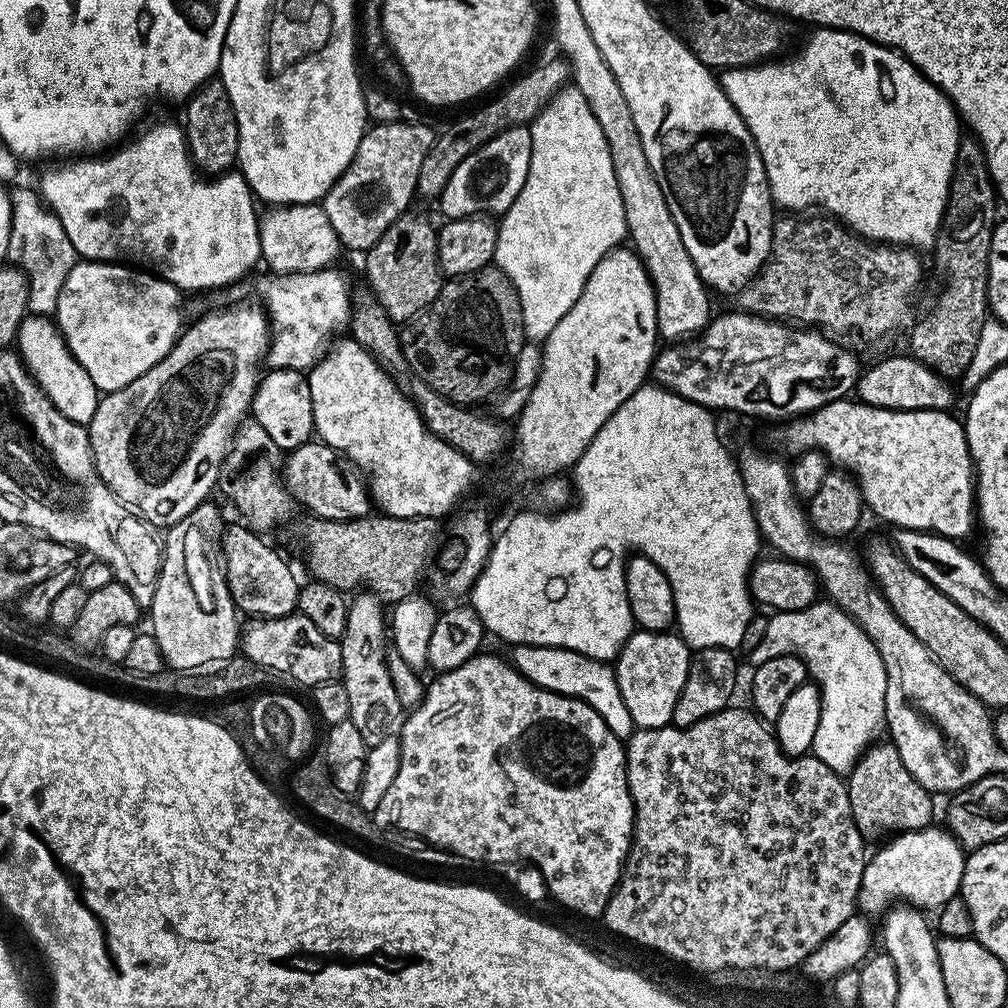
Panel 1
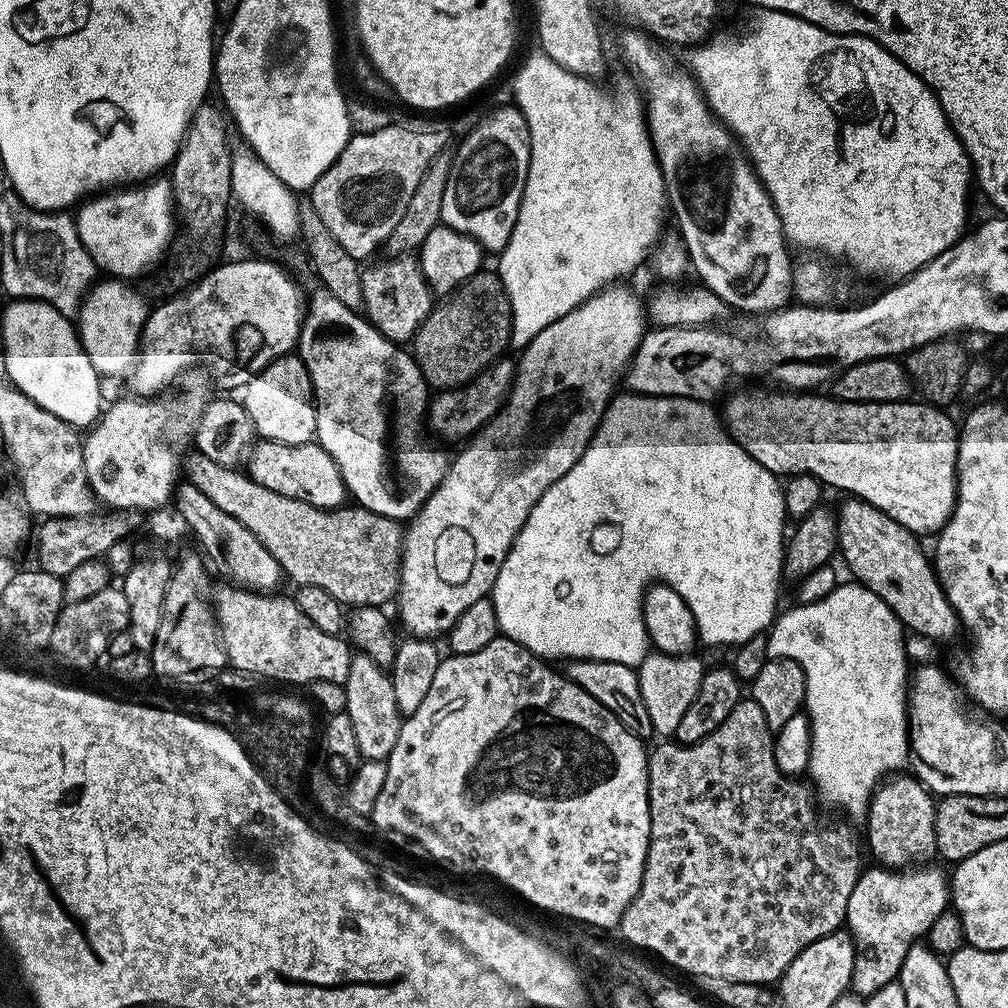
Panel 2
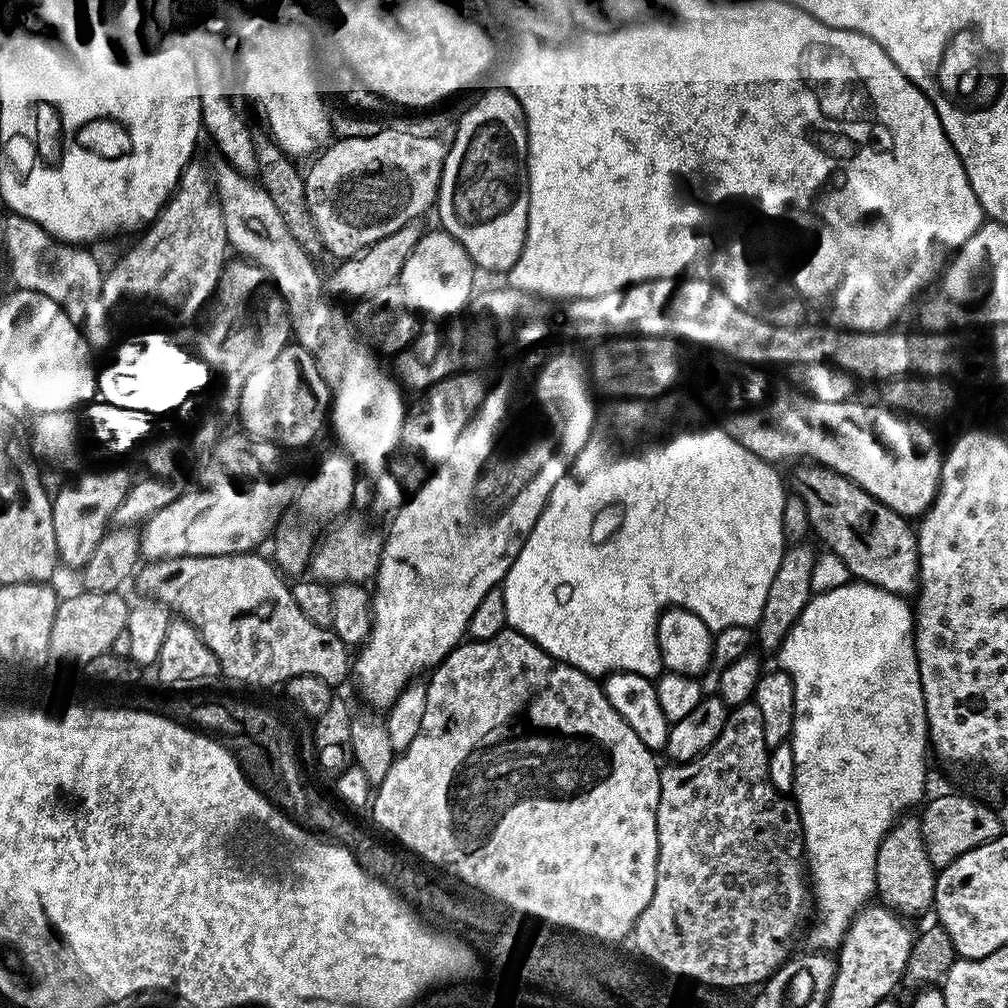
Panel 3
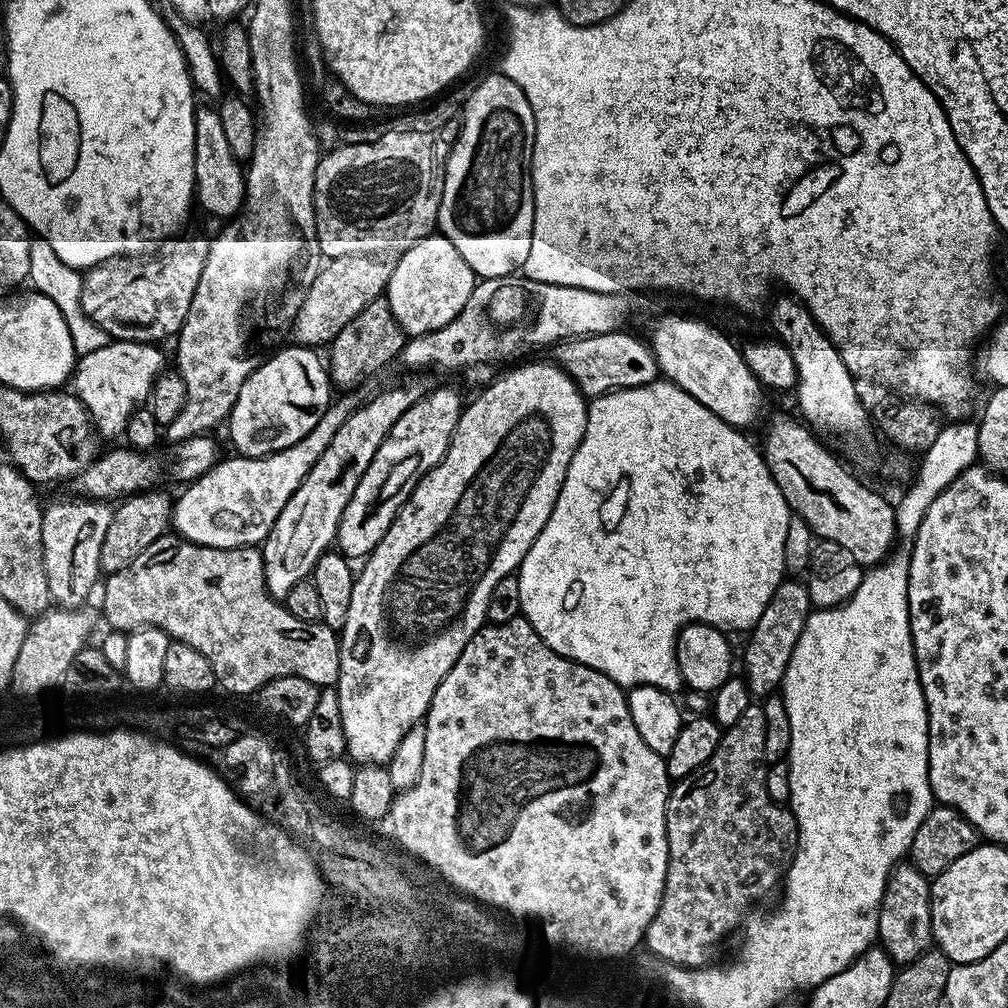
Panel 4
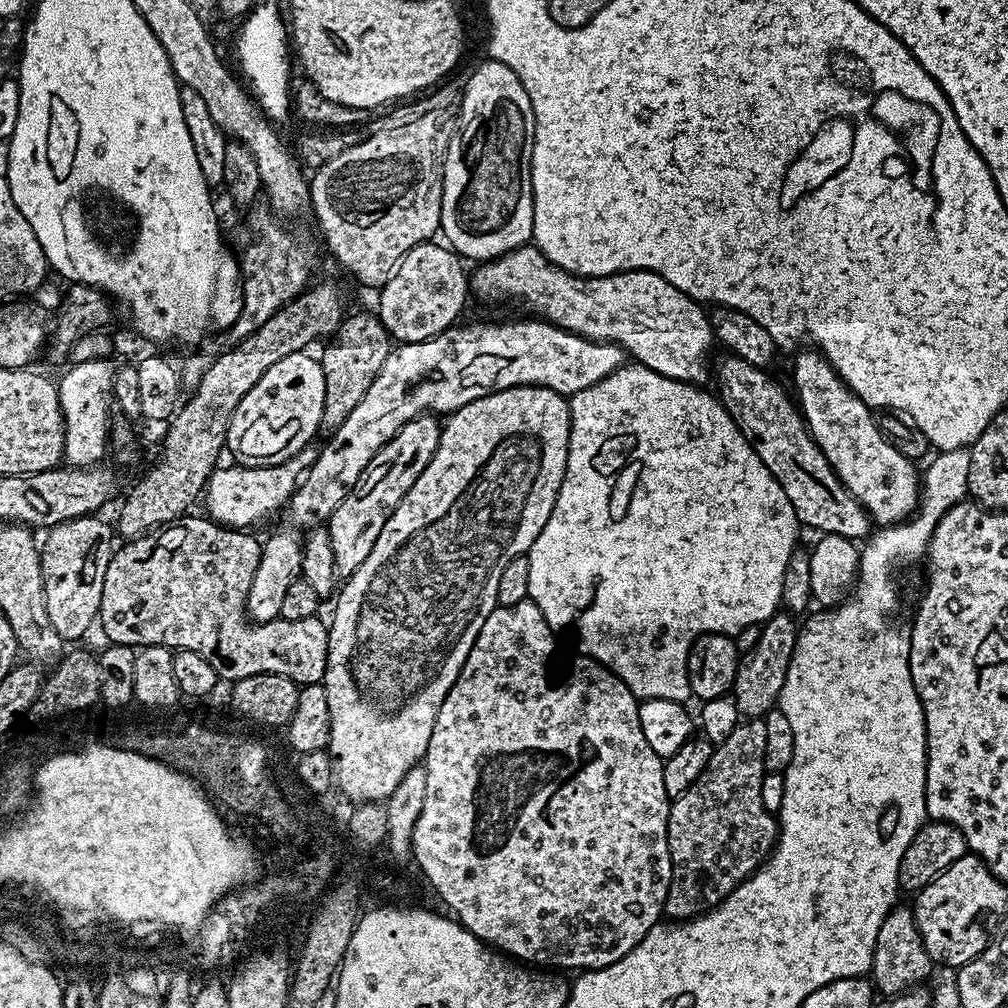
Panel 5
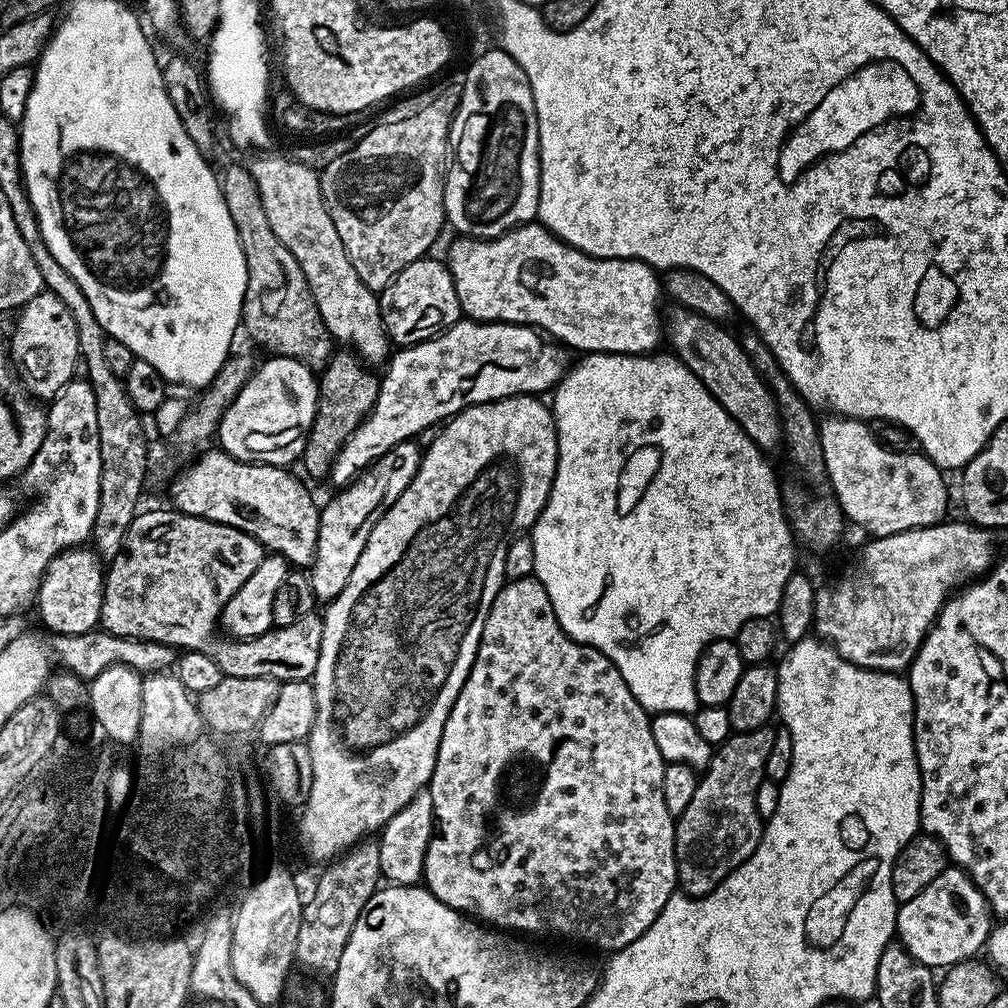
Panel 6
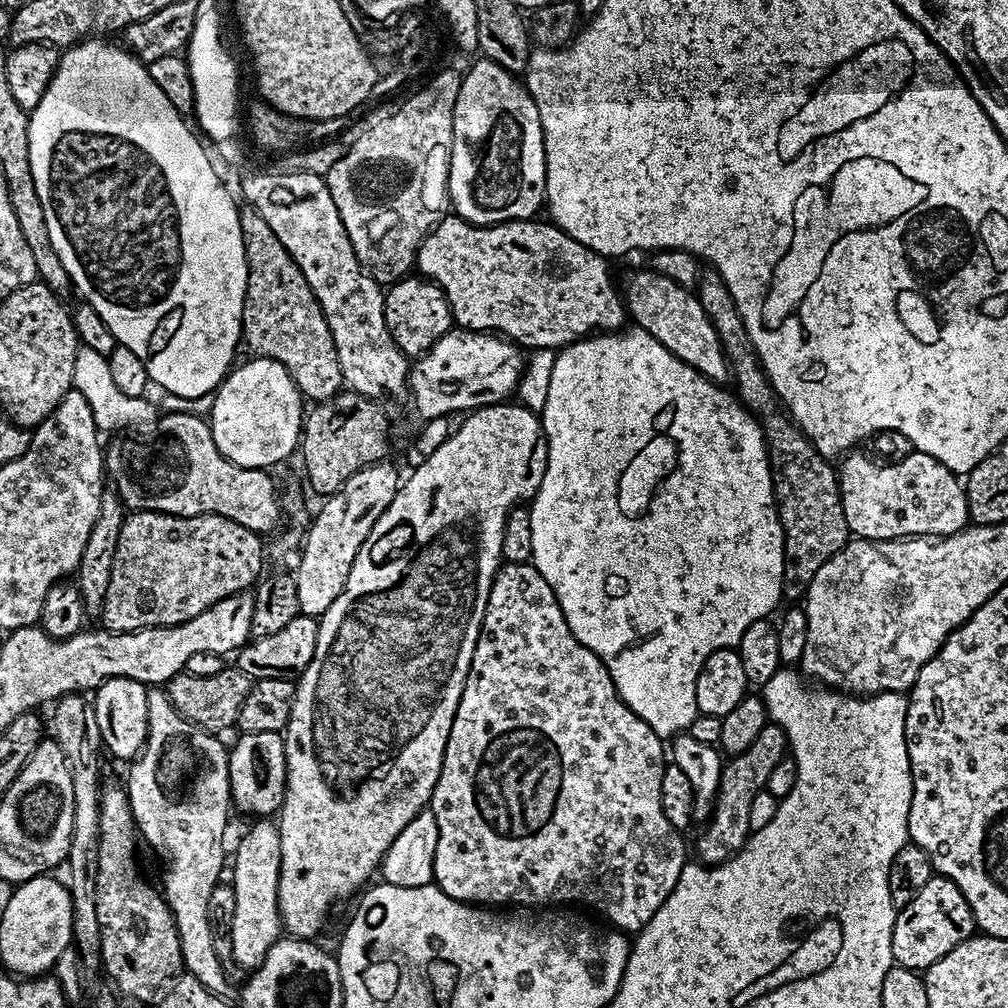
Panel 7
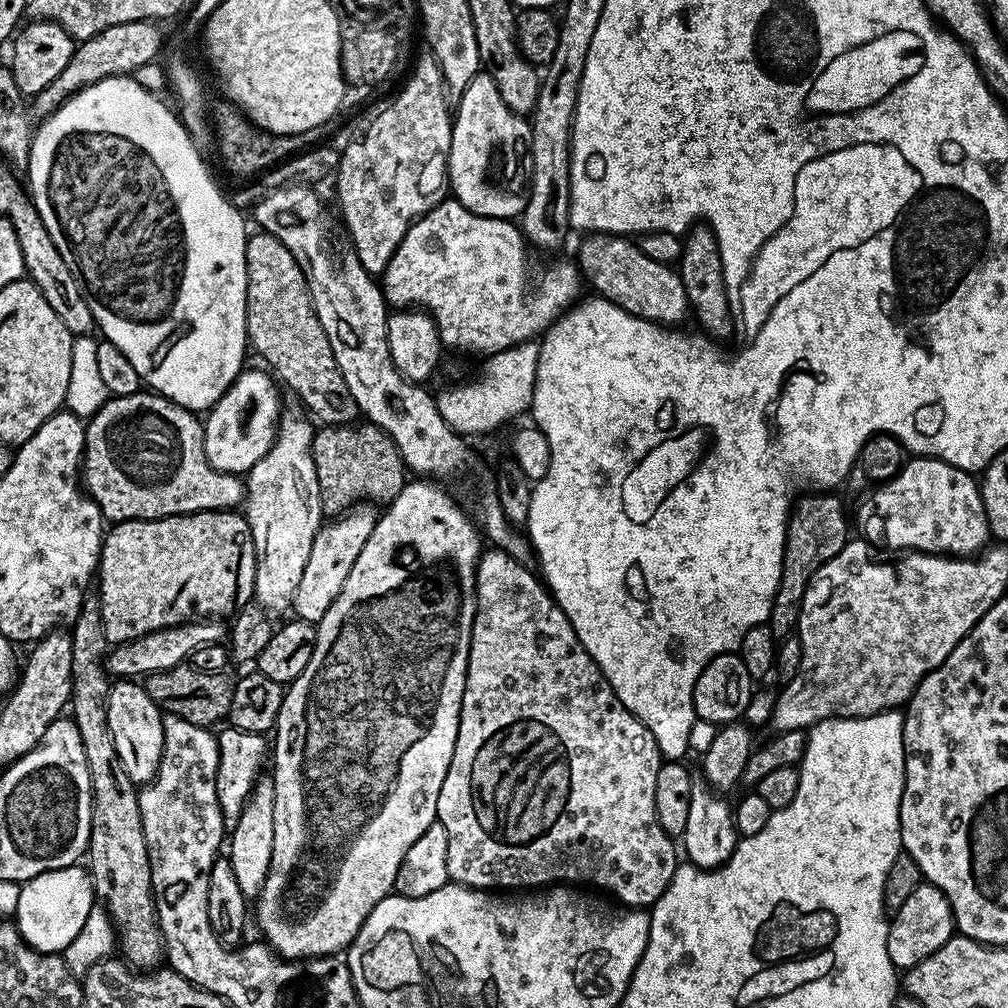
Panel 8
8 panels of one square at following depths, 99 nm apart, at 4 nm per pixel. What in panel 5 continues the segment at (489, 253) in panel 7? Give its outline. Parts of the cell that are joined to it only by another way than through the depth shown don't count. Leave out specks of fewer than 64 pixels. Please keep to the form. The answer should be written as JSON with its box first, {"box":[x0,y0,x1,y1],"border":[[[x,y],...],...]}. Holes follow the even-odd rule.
{"box":[470,246,714,386],"border":[[[525,246],[516,248],[513,252],[507,252],[505,256],[498,256],[495,260],[486,260],[479,265],[480,268],[476,273],[471,273],[470,276],[470,292],[473,297],[481,296],[484,300],[521,300],[526,307],[529,308],[529,313],[535,314],[539,319],[546,320],[550,324],[556,324],[560,328],[564,328],[567,332],[573,332],[579,336],[585,336],[588,340],[597,340],[598,342],[606,342],[607,344],[616,344],[623,348],[625,353],[635,363],[642,364],[644,367],[654,370],[658,374],[662,374],[666,378],[674,378],[682,380],[685,384],[694,384],[697,386],[707,385],[707,380],[710,380],[710,364],[708,368],[708,355],[714,349],[714,341],[712,339],[712,321],[707,311],[703,312],[701,301],[691,300],[686,293],[678,290],[678,286],[670,286],[670,282],[666,282],[666,278],[662,278],[657,272],[650,270],[642,270],[635,268],[629,272],[615,272],[609,276],[574,276],[570,272],[566,272],[557,267],[556,264],[551,264],[546,257],[540,252],[540,249],[535,246]]]}

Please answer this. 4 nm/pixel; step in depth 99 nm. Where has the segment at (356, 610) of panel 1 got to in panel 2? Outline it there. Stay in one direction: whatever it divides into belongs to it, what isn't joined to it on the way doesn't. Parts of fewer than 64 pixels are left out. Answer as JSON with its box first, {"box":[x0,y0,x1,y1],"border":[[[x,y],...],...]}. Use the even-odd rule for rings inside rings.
{"box":[344,654,402,761],"border":[[[363,654],[353,655],[350,662],[350,674],[348,681],[344,683],[346,690],[346,706],[344,711],[348,713],[350,723],[354,726],[354,739],[358,741],[358,750],[365,761],[387,761],[389,754],[394,750],[394,742],[398,742],[398,734],[402,723],[402,714],[398,710],[398,698],[394,698],[394,686],[392,677],[385,669]]]}

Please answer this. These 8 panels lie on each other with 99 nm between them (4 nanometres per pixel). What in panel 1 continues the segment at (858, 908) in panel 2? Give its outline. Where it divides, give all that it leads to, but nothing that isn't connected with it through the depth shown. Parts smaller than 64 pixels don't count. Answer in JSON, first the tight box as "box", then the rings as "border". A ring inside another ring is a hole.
{"box":[858,826,966,913],"border":[[[929,826],[893,835],[885,848],[878,849],[873,856],[871,853],[862,874],[858,901],[861,913],[887,913],[893,902],[903,902],[921,910],[938,910],[950,902],[950,898],[960,894],[966,849],[952,837],[947,827],[936,827]]]}

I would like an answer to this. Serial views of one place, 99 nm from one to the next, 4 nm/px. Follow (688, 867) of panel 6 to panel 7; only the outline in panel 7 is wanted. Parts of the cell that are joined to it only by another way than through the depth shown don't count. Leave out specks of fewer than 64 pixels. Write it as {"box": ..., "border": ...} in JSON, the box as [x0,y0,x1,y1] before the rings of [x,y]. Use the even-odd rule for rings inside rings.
{"box":[696,723,790,865],"border":[[[774,723],[764,725],[762,734],[742,750],[742,754],[728,756],[724,760],[724,769],[720,771],[720,784],[716,787],[716,799],[712,805],[712,814],[707,821],[704,833],[696,840],[696,852],[705,865],[720,864],[729,857],[736,855],[748,841],[752,832],[750,826],[750,802],[754,794],[765,791],[770,773],[778,762],[786,759],[790,745],[784,729]]]}

